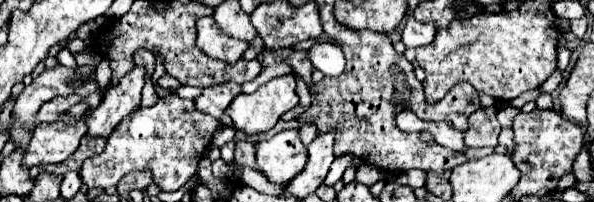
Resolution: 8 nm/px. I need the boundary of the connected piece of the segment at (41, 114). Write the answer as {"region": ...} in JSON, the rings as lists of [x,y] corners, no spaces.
{"region":[[[67,96],[67,98],[57,98],[57,100],[49,100],[45,102],[39,112],[35,114],[35,120],[33,120],[33,126],[39,126],[43,122],[51,122],[51,120],[57,120],[57,116],[61,116],[63,112],[67,112],[73,104],[77,102],[83,102],[83,98],[77,98],[77,96]]]}

